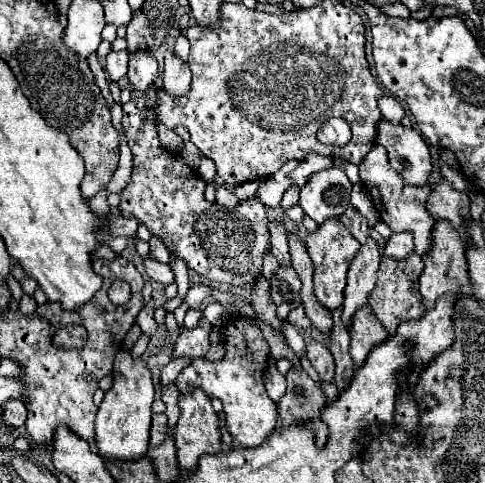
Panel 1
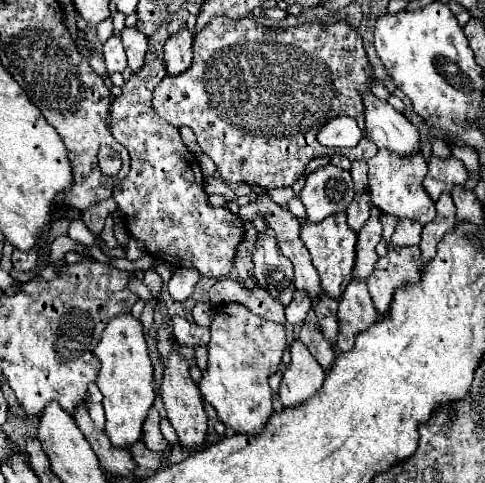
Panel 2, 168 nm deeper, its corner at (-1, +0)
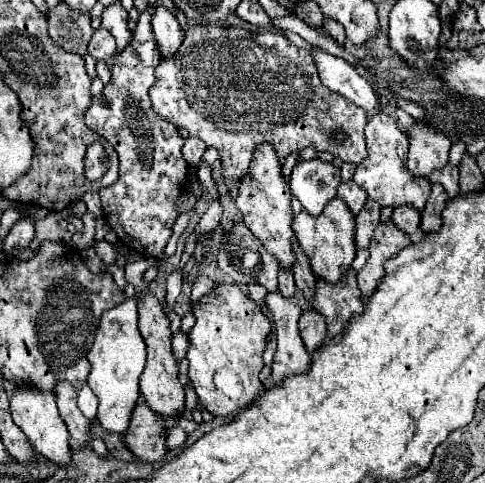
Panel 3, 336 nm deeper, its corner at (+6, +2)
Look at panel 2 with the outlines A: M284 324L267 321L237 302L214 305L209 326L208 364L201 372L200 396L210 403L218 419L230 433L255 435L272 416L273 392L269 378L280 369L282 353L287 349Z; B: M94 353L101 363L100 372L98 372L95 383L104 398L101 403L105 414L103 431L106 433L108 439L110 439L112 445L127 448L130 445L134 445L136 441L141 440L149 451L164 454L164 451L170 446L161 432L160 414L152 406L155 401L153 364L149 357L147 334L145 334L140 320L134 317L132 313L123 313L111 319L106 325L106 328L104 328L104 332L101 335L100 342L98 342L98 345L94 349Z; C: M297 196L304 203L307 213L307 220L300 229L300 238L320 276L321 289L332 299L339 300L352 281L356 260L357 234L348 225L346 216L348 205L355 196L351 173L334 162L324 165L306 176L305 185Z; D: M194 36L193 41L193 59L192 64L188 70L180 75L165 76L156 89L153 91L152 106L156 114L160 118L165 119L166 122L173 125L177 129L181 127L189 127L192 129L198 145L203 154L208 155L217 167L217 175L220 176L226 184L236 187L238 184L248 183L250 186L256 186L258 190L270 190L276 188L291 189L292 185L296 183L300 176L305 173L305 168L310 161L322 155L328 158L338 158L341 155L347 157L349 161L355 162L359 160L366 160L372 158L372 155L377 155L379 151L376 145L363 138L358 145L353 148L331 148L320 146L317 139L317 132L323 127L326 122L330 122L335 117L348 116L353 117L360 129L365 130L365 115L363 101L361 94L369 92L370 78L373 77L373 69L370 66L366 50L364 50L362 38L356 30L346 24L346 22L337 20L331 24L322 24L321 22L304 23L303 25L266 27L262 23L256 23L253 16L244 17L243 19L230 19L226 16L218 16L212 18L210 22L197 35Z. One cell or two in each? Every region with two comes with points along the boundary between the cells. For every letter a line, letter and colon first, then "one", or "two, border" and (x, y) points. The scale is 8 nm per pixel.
A: one
B: two, border (152, 407), (147, 411), (143, 419), (141, 439)
C: two, border (345, 212), (330, 214), (318, 222), (307, 220)
D: one

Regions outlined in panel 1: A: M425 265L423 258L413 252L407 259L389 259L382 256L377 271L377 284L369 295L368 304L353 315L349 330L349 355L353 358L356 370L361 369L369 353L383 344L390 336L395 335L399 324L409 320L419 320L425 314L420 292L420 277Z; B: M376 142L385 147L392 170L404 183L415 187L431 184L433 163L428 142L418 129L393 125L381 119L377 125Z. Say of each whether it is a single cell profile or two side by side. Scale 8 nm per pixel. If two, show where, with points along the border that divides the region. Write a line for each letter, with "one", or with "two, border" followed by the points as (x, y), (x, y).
A: two, border (368, 303), (374, 316), (390, 335)
B: one

